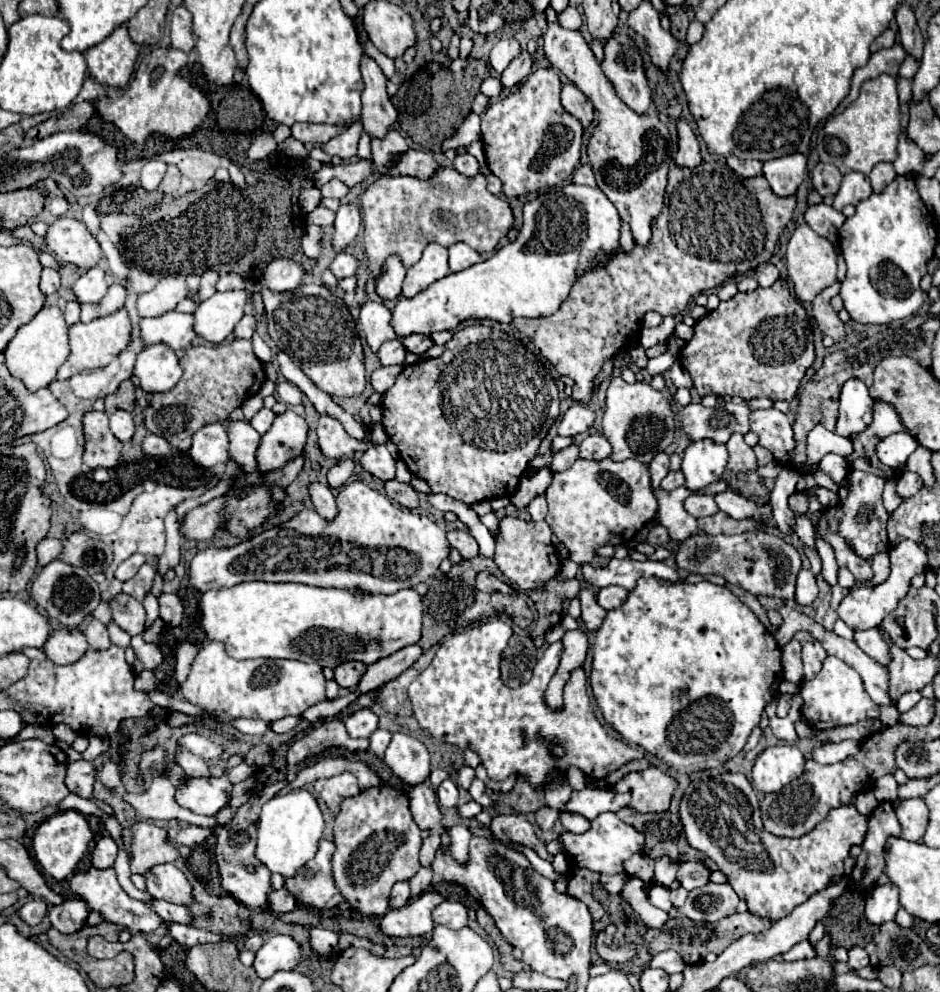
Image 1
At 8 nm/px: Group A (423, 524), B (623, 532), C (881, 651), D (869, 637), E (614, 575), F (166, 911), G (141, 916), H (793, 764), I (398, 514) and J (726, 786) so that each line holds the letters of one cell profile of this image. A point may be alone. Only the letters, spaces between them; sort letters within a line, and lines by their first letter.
A I
B
C D
E
F
G
H
J

